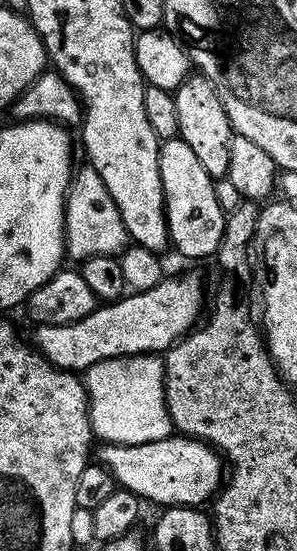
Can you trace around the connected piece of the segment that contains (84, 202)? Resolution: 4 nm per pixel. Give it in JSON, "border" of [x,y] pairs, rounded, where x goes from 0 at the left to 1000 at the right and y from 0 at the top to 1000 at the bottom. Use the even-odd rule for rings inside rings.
{"border":[[[276,298],[249,312],[242,328],[232,330],[232,352],[219,358],[219,457],[259,477],[290,474],[300,466],[394,466],[421,457],[438,443],[434,423],[421,417],[414,390],[401,390],[401,376],[387,376],[387,361],[374,361],[374,347],[333,325],[333,310],[320,310],[310,299]]]}

